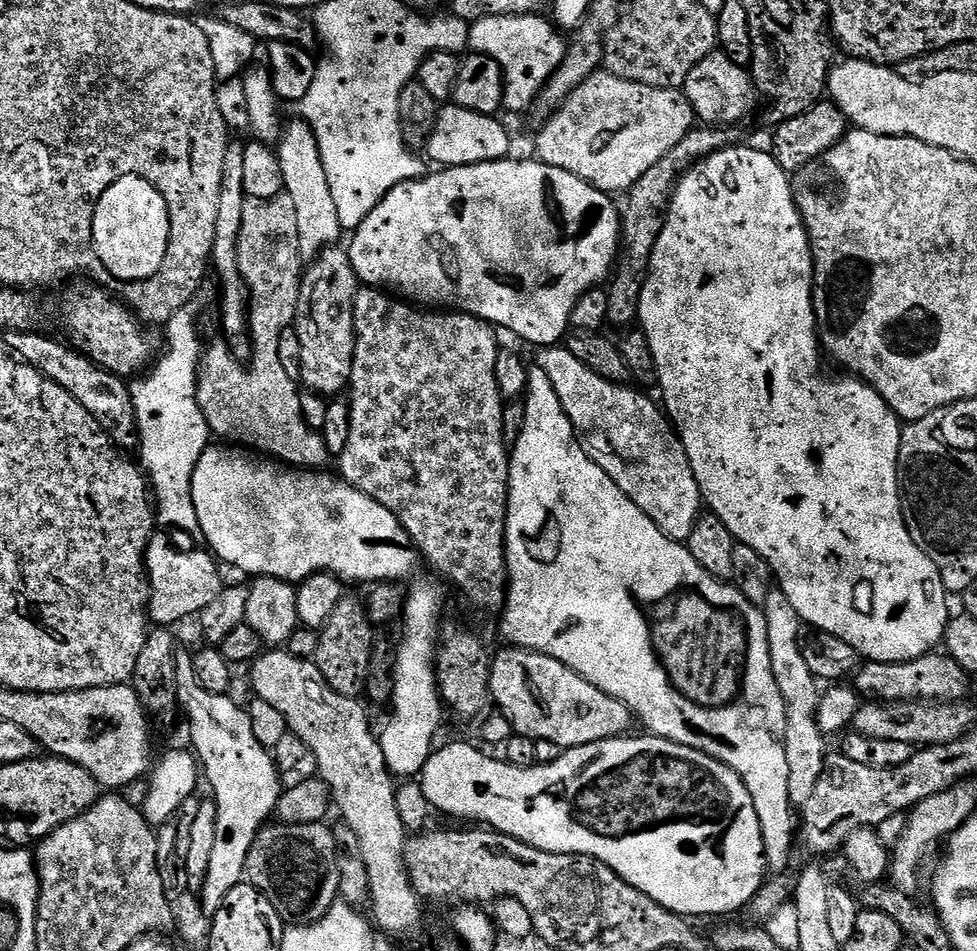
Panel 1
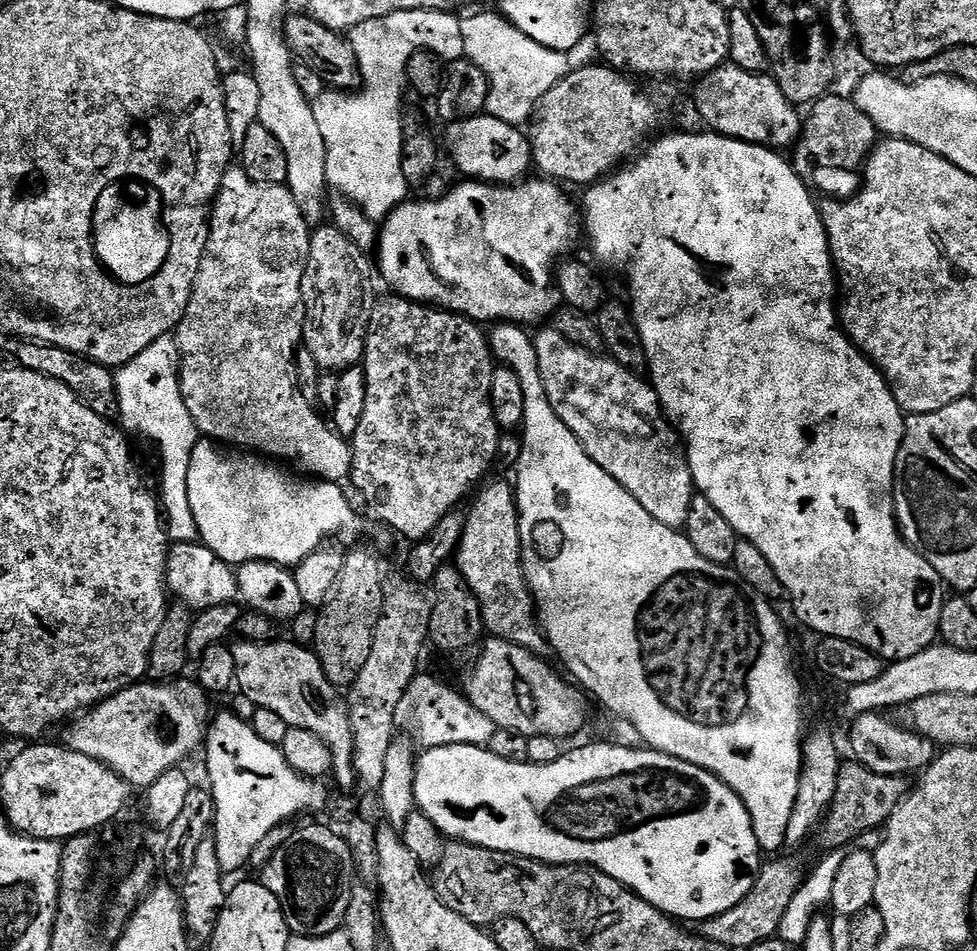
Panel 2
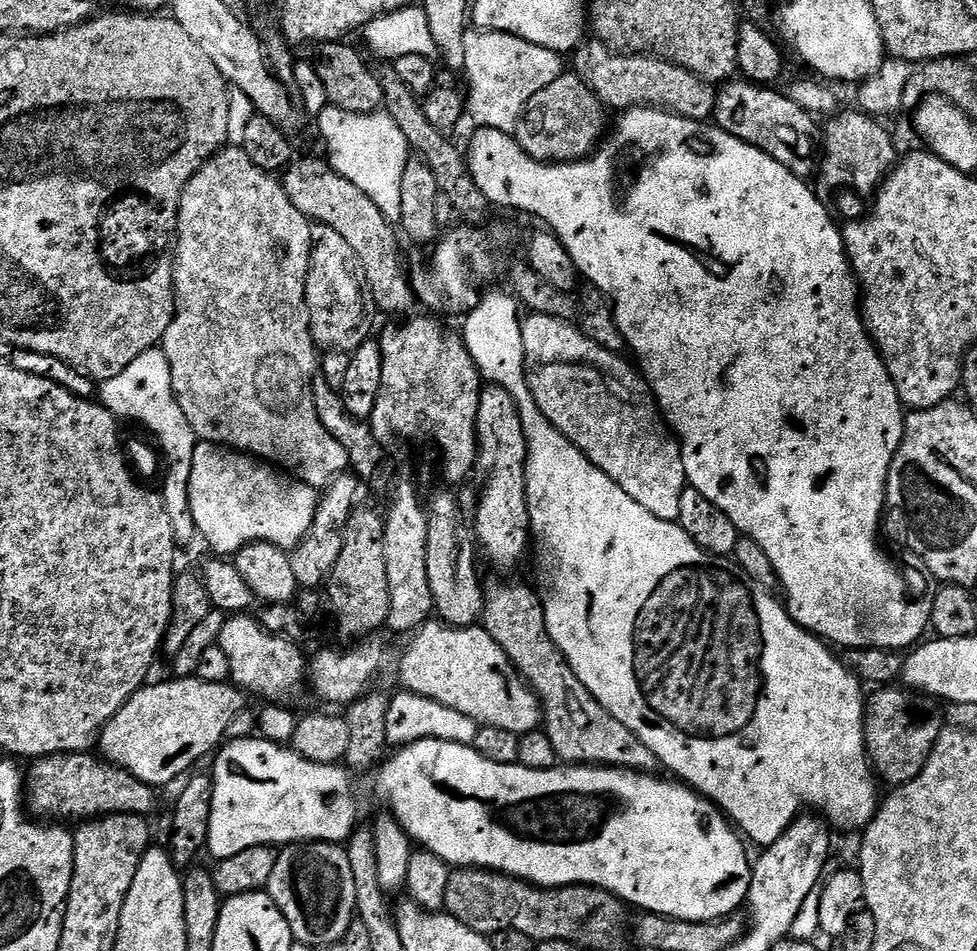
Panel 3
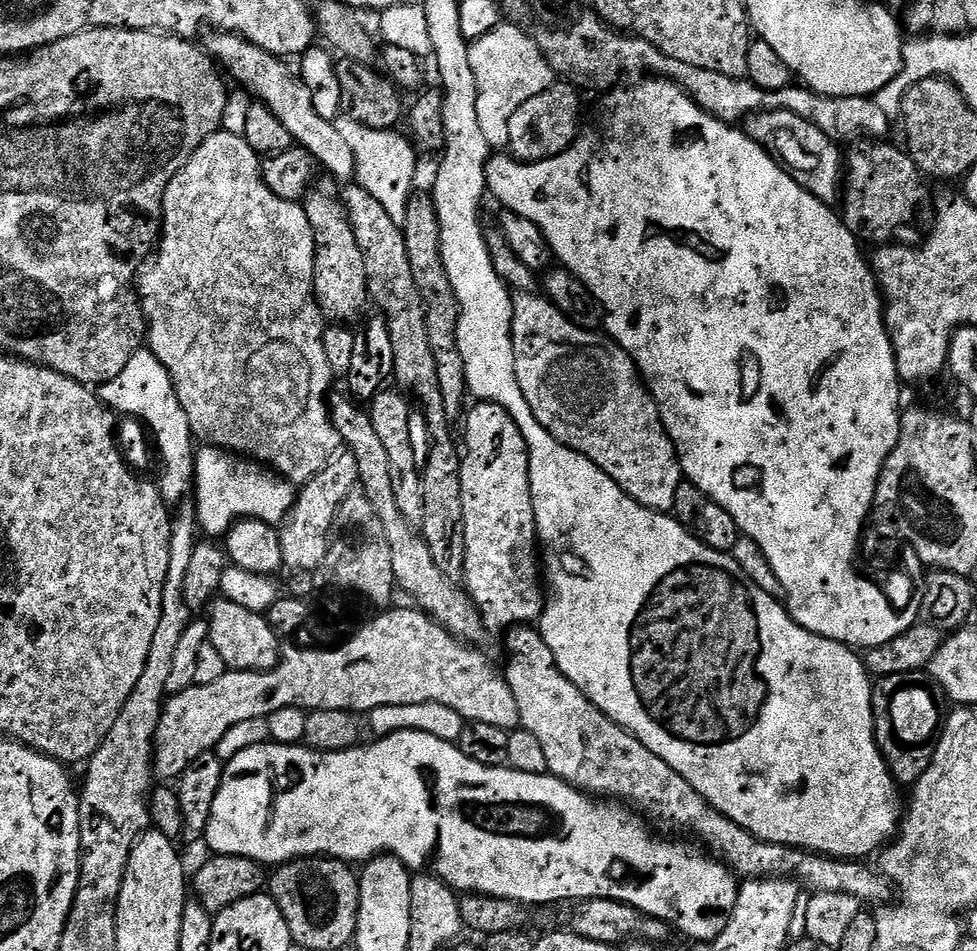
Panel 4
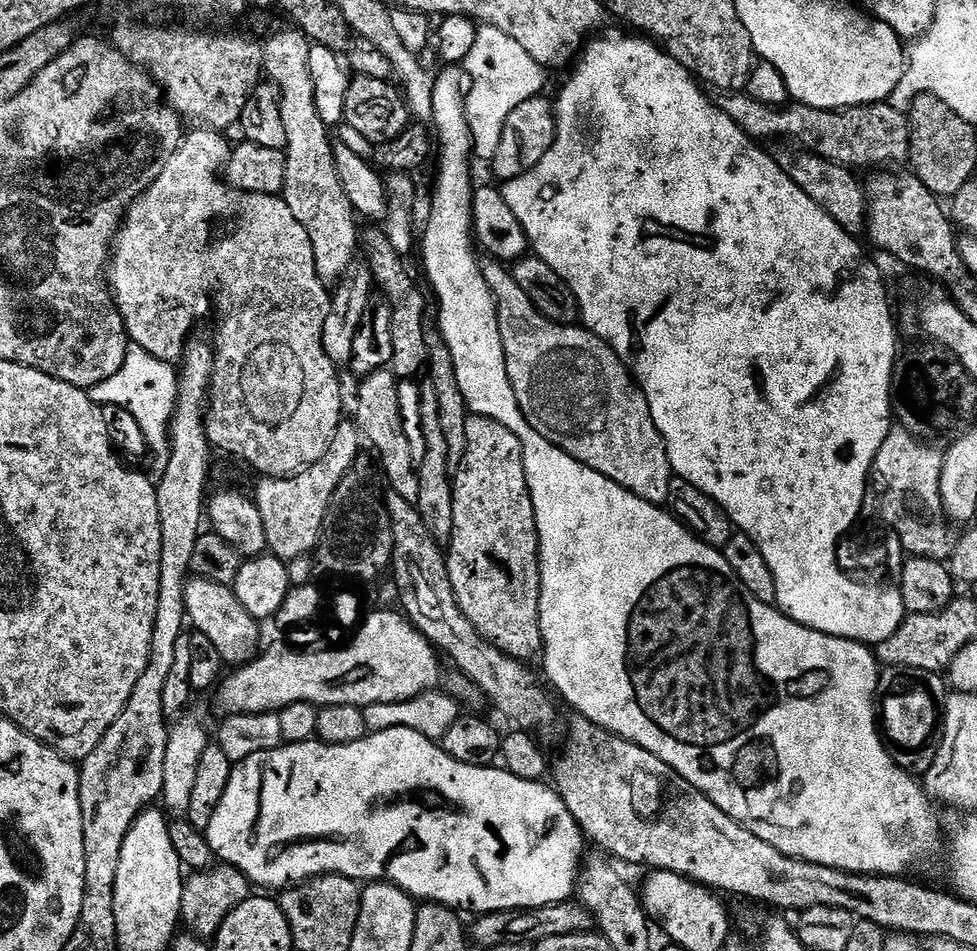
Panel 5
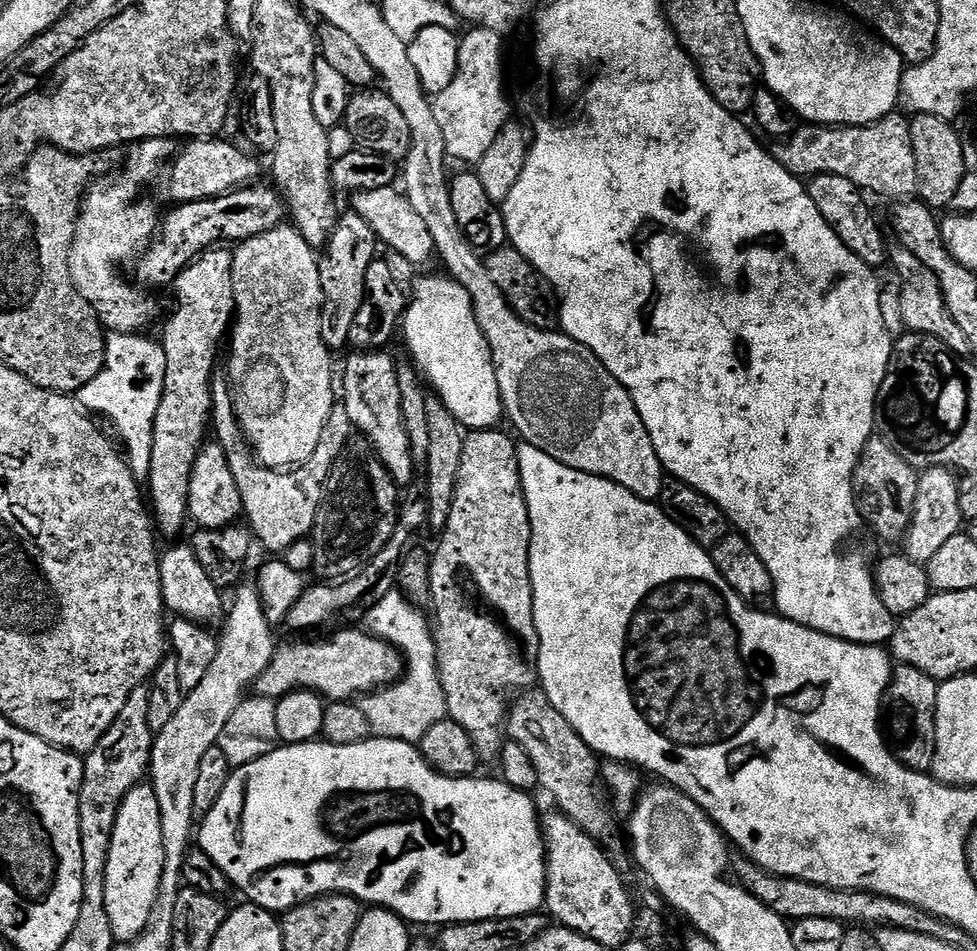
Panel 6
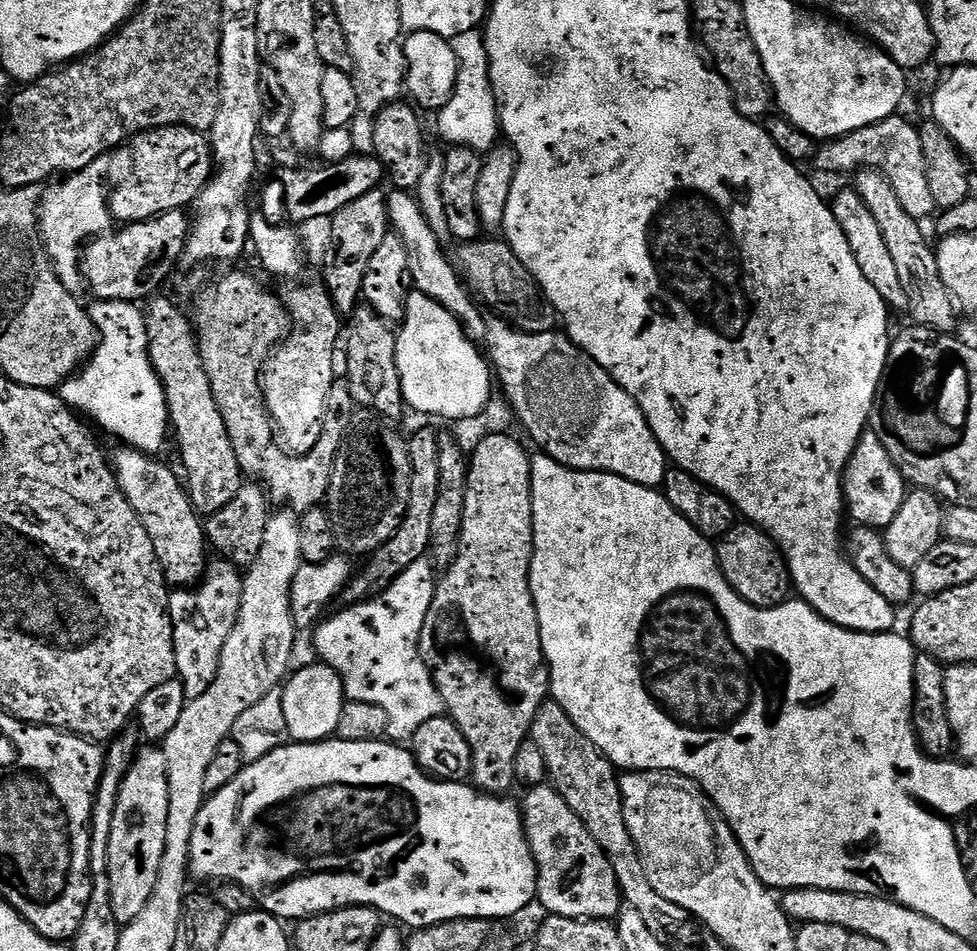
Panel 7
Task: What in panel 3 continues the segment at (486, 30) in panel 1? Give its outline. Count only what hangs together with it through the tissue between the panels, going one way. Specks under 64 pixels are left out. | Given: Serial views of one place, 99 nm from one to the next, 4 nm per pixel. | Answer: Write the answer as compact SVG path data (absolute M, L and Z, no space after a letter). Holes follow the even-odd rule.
M470 30L463 38L465 43L465 57L466 62L464 63L463 71L465 79L469 80L470 86L468 85L468 116L475 121L474 124L477 127L490 128L494 130L501 130L503 133L513 135L517 128L517 123L521 118L521 114L524 112L525 106L529 104L530 98L534 98L535 94L538 94L540 90L544 90L546 86L550 86L551 82L556 82L560 76L565 73L566 66L564 68L562 64L563 57L554 51L546 50L545 47L534 46L533 43L526 42L525 39L520 39L516 35L508 35L505 32L485 32L483 30Z

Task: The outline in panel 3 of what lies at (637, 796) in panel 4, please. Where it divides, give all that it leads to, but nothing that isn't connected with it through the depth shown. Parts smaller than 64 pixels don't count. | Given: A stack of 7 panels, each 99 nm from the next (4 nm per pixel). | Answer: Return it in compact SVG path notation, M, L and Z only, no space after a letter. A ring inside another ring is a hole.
M524 584L487 585L484 594L484 615L482 627L502 646L509 664L526 681L529 688L538 697L542 709L542 731L553 746L555 759L572 766L603 766L606 768L627 768L633 772L652 774L657 771L658 761L649 748L641 744L639 738L622 722L615 720L604 707L582 686L582 682L572 672L562 653L556 649L556 643L548 636L544 625L544 610L540 607L537 593Z

